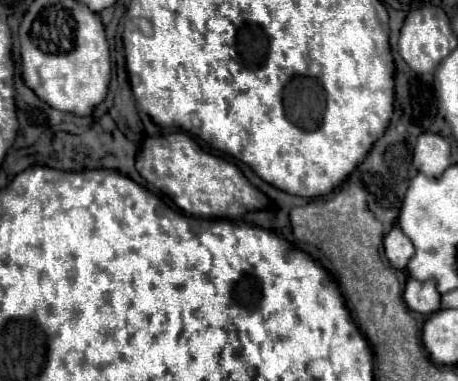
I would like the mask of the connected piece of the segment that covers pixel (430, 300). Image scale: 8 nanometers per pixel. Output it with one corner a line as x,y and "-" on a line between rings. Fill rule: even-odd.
409,279
403,291
403,299
411,311
417,311
421,315
431,315
439,311
441,295
435,289
435,281

